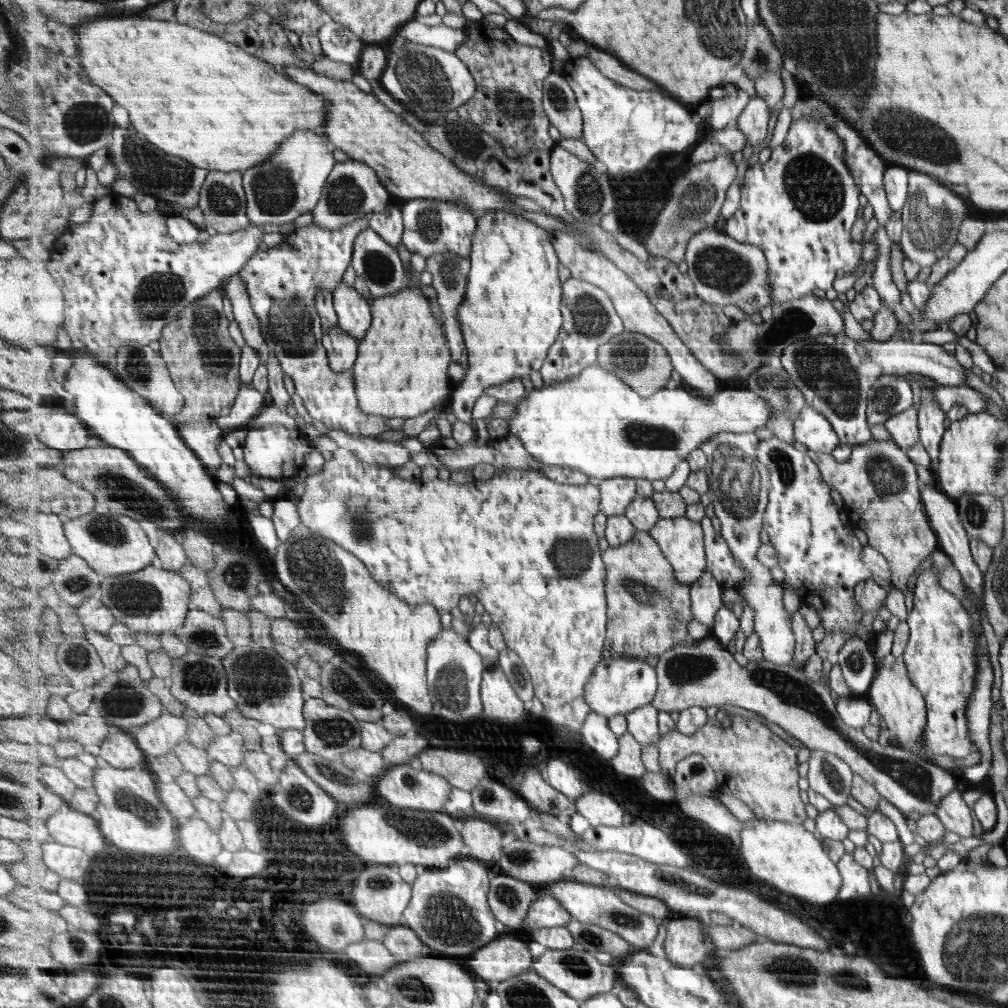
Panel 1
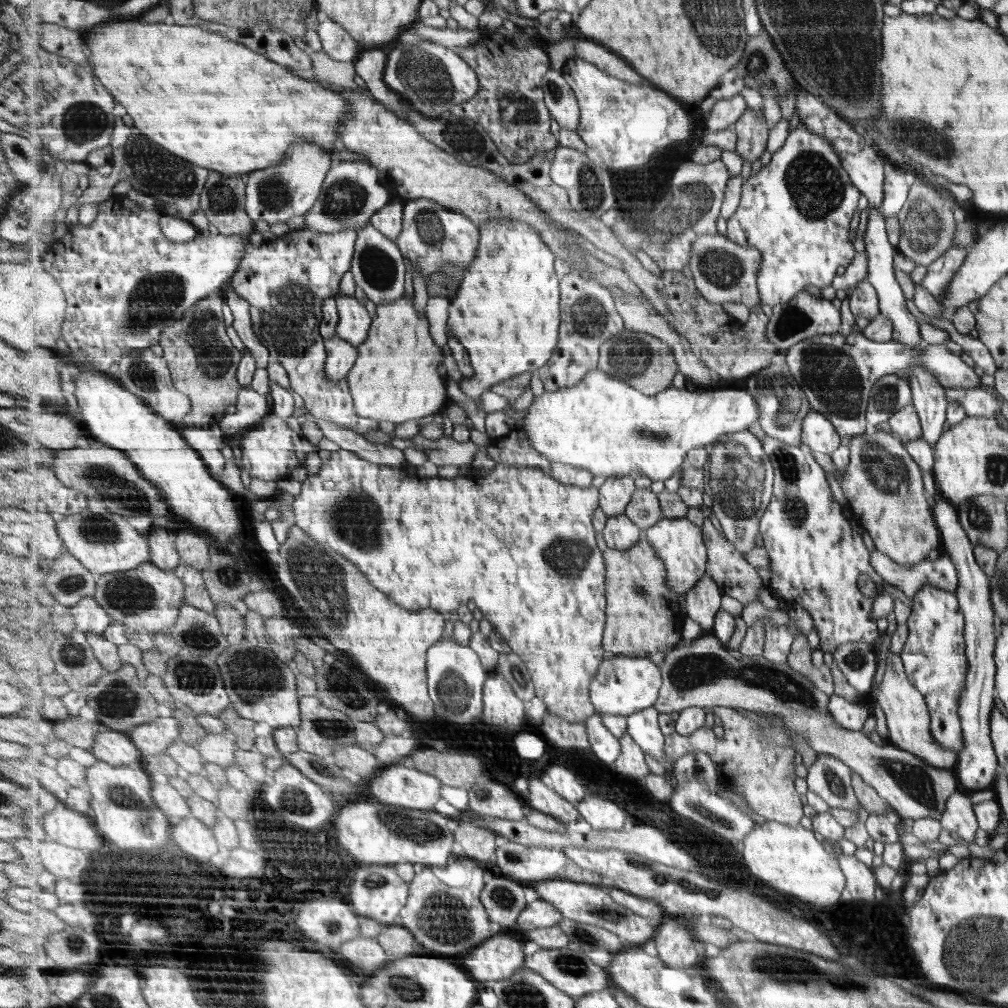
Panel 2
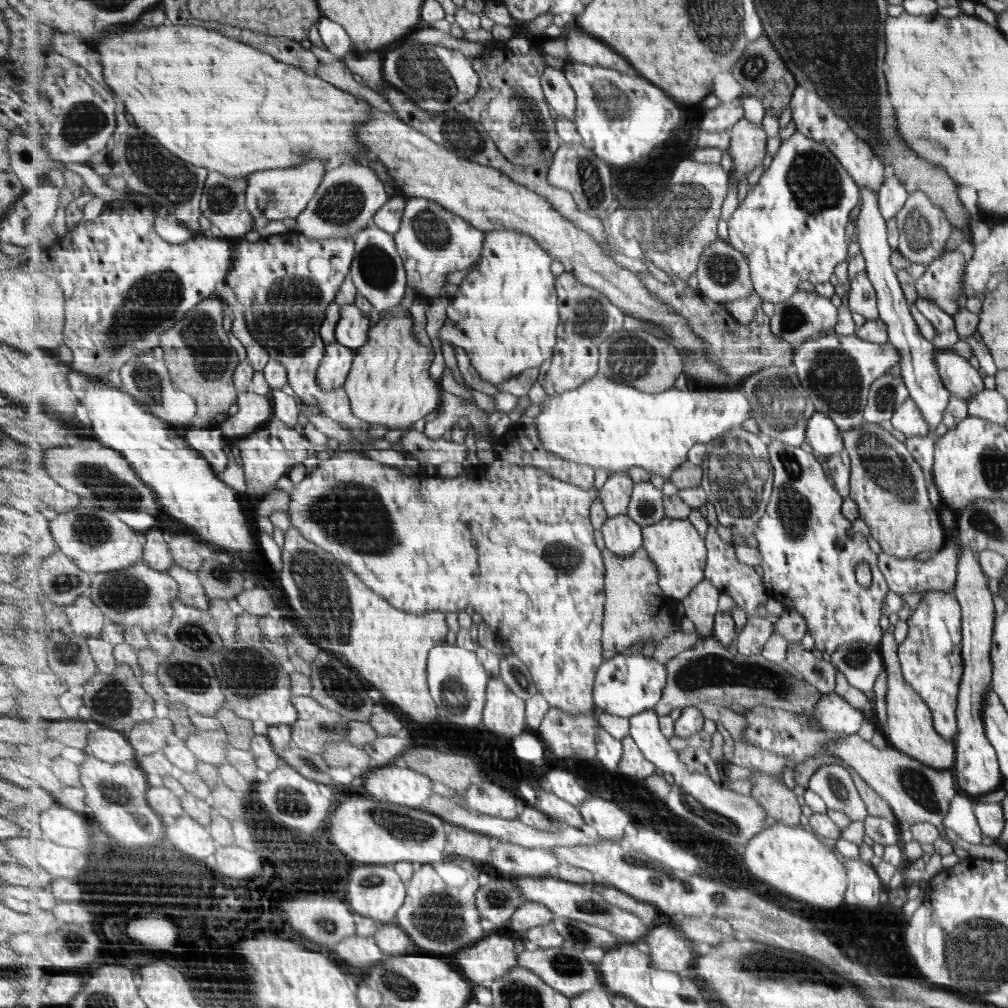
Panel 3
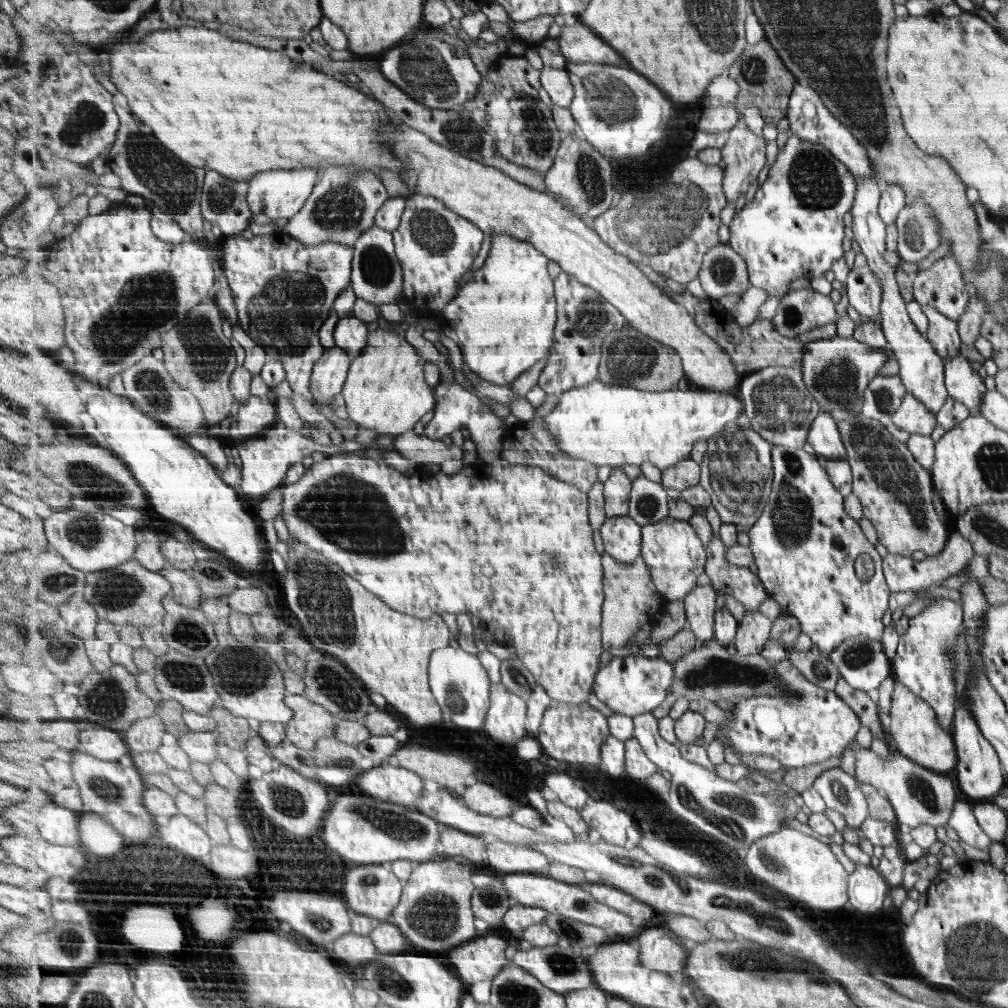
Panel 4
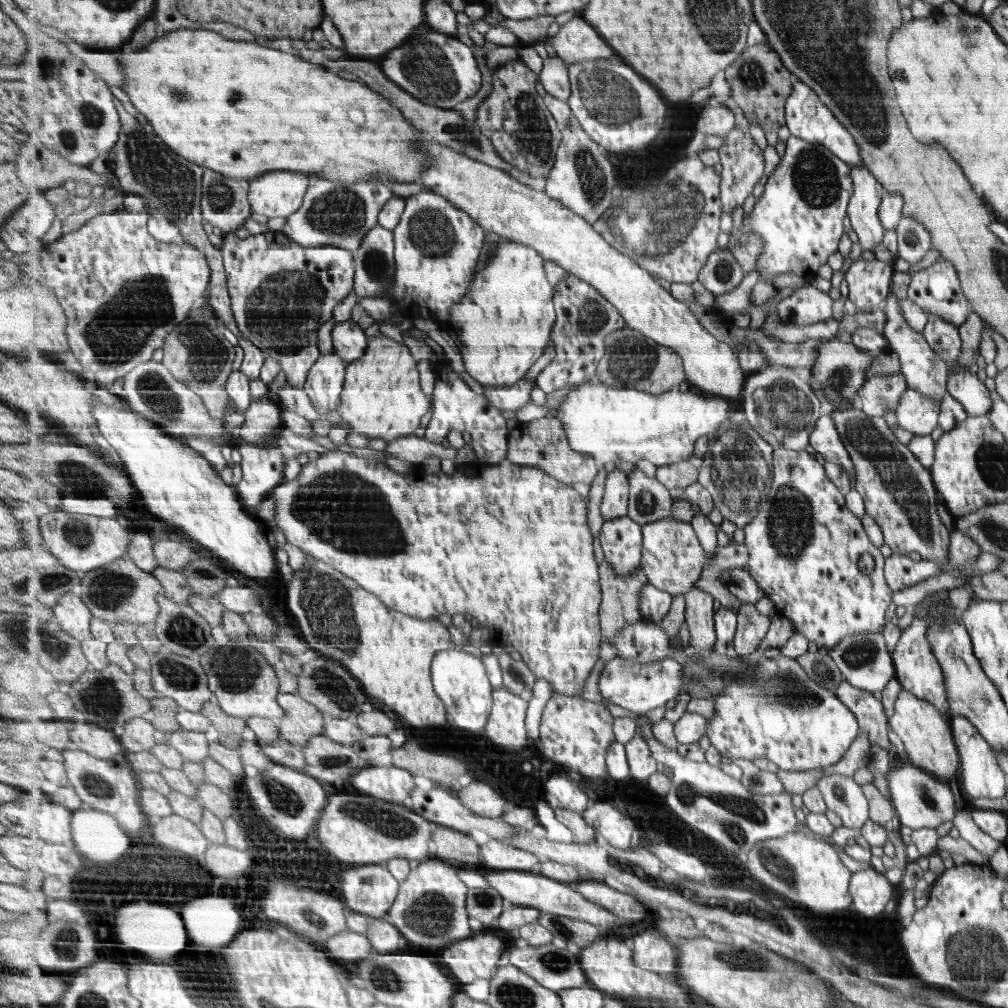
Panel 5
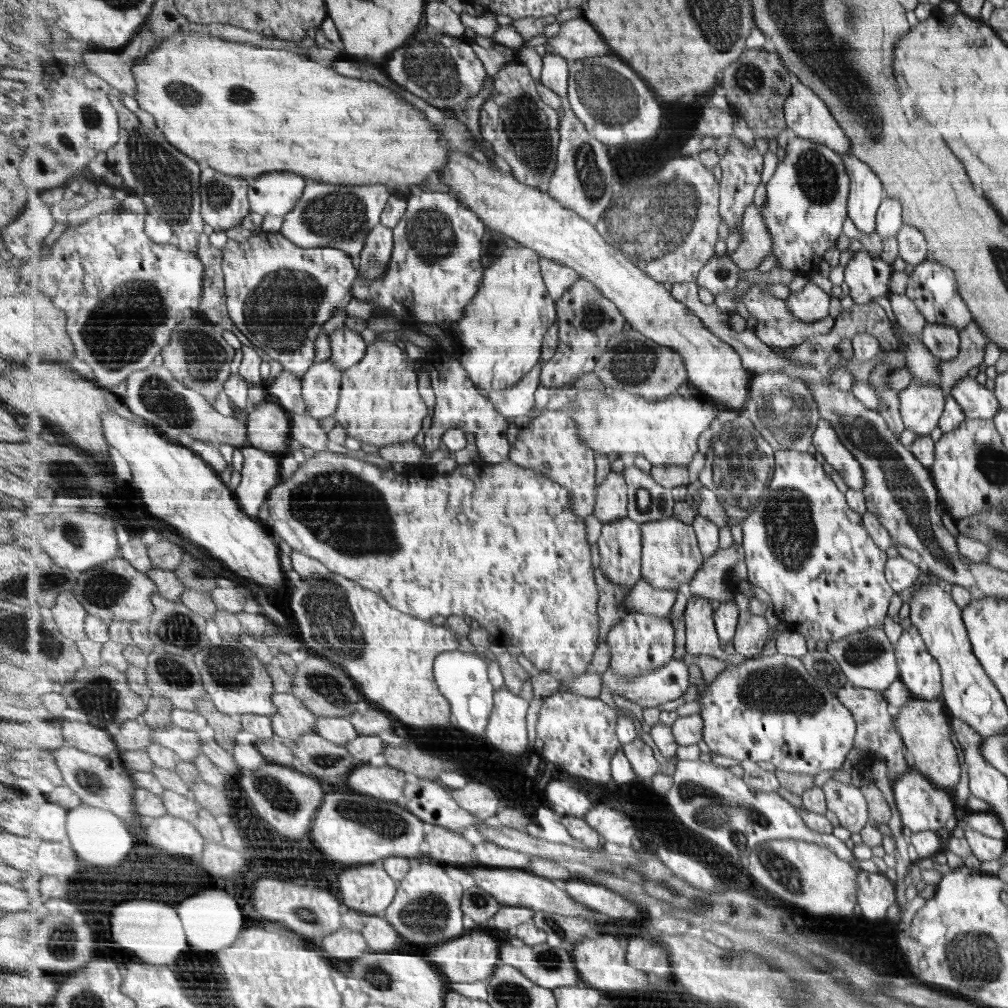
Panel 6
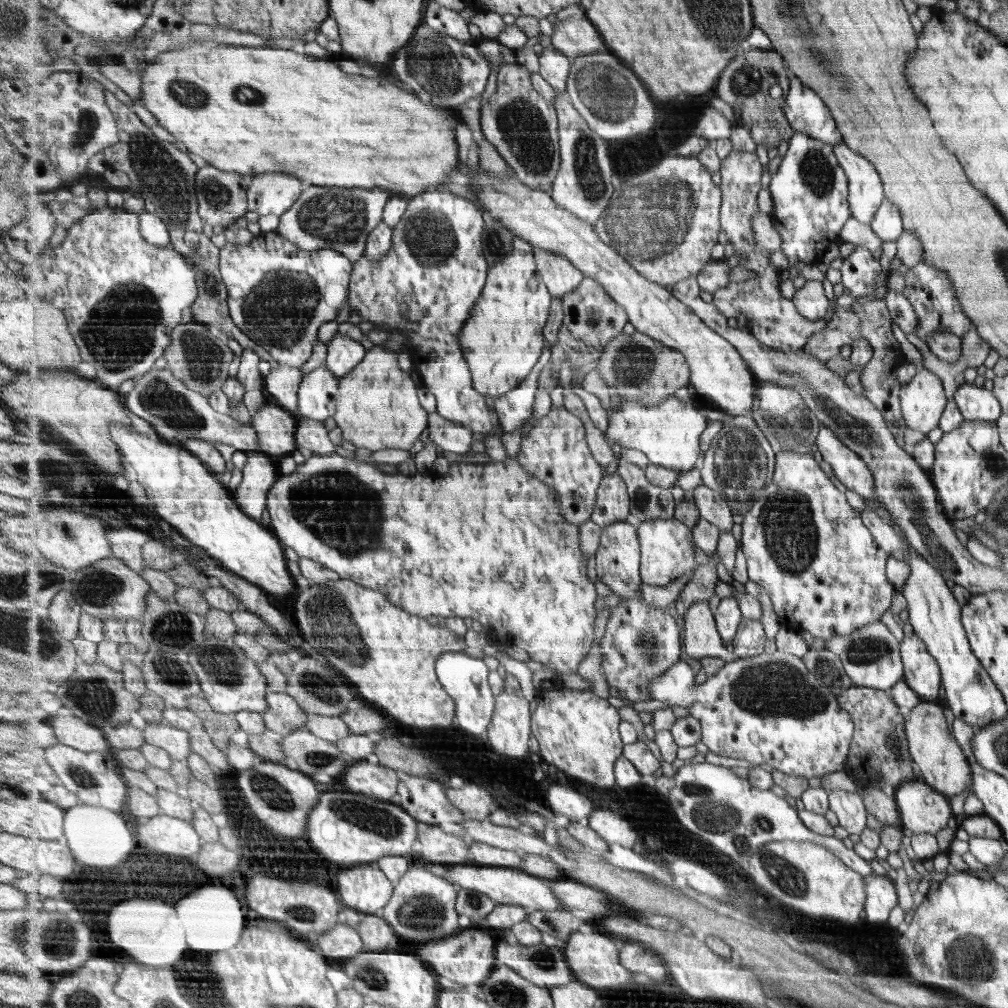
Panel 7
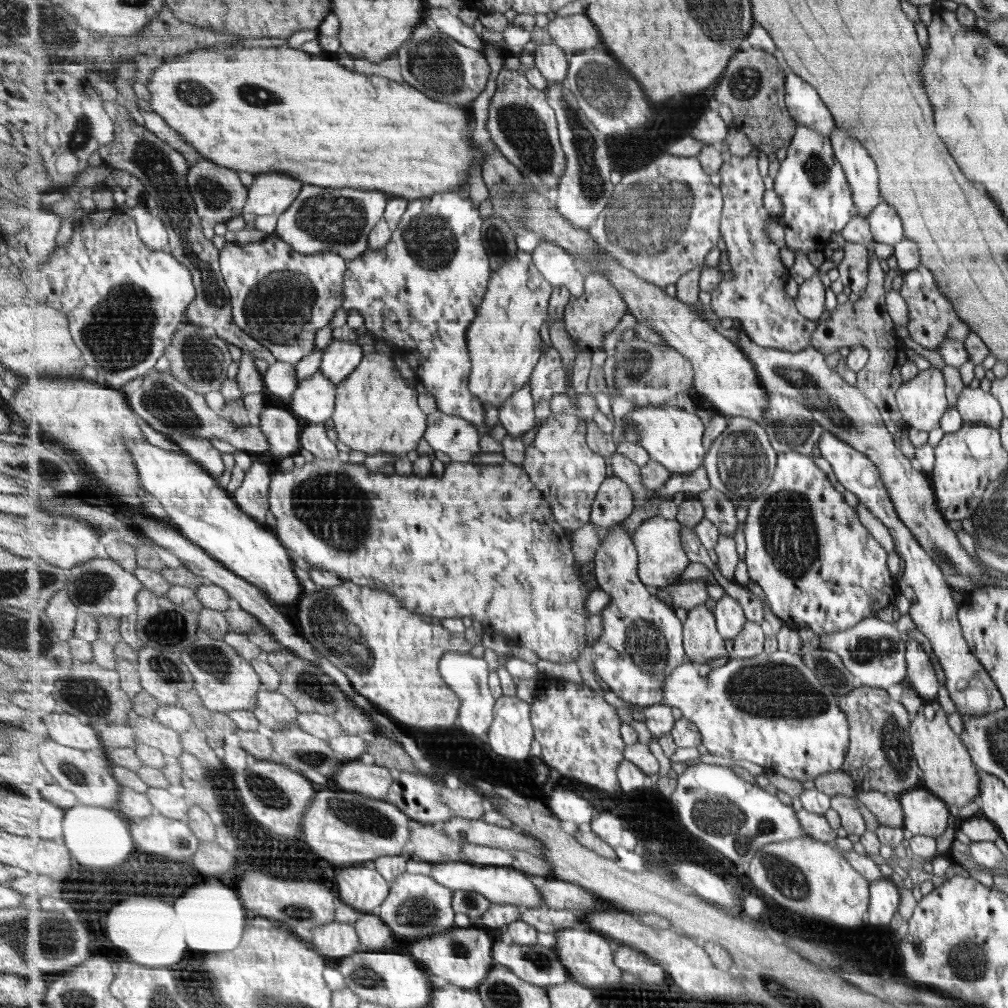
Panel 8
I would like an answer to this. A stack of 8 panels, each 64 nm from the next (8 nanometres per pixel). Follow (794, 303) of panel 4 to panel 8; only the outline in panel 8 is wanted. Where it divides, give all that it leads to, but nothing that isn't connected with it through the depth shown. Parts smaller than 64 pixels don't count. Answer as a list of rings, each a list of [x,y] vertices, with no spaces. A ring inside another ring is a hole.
[[[827,260],[825,264],[818,267],[816,273],[805,279],[800,284],[800,290],[795,302],[800,313],[808,320],[817,321],[825,314],[825,286],[821,280],[821,274],[827,274],[831,268],[838,268],[839,264],[834,264],[833,261]]]

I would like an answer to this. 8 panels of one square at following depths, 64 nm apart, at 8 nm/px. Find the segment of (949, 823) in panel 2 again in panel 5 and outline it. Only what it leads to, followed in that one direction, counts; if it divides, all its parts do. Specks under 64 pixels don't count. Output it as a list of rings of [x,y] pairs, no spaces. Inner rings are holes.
[[[968,806],[956,810],[951,821],[958,830],[959,836],[975,850],[979,851],[979,854],[983,854],[987,858],[990,858],[991,854],[994,854],[995,850],[1002,844],[1002,842],[991,838],[978,826],[975,826],[975,822],[971,820],[970,808]]]

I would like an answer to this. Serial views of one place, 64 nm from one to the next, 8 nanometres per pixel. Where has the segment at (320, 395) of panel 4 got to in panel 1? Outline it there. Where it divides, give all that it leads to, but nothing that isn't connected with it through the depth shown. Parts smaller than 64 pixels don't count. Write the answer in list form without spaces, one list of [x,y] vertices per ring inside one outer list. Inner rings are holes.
[[[338,324],[324,332],[324,346],[328,351],[331,367],[337,374],[352,370],[356,366],[360,342]]]

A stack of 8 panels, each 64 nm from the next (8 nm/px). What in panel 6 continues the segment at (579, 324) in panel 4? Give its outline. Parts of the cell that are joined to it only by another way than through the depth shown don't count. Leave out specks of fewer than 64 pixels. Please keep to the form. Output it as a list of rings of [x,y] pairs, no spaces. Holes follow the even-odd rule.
[[[579,279],[557,300],[559,344],[555,356],[541,370],[541,386],[549,391],[595,370],[595,362],[605,354],[609,338],[623,331],[628,322],[620,307],[601,292],[595,283]]]

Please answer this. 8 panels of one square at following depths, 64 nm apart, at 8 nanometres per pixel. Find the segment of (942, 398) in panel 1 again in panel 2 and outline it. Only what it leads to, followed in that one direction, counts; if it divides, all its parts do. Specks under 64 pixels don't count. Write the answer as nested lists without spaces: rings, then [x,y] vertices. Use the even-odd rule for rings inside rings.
[[[944,388],[944,391],[948,404],[964,407],[965,414],[971,417],[983,416],[994,419],[1001,410],[1001,404],[990,391],[980,388],[967,388],[967,390]]]

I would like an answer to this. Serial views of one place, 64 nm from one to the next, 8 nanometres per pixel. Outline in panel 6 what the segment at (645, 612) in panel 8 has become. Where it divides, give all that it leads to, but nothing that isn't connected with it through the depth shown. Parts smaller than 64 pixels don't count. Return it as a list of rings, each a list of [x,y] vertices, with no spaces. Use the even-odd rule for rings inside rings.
[[[629,518],[605,523],[602,526],[602,536],[598,543],[599,569],[610,582],[616,583],[621,589],[633,589],[642,580],[644,542],[641,526],[641,523]],[[627,610],[623,621],[617,621],[606,637],[611,654],[609,666],[621,678],[633,680],[669,665],[675,658],[675,626],[669,617],[648,616]]]

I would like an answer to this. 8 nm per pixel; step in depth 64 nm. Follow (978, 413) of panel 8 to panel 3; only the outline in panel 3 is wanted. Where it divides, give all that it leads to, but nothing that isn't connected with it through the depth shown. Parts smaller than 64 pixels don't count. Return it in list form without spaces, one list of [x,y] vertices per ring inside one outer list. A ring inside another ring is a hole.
[[[934,347],[933,358],[936,359],[941,382],[951,396],[965,401],[984,389],[982,378],[964,357]]]

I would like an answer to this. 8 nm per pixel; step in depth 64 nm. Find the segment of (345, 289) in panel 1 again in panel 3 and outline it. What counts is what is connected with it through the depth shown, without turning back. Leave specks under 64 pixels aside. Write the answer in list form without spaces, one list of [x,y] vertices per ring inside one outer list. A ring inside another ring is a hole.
[[[353,304],[340,308],[341,319],[336,328],[336,337],[339,344],[355,351],[365,346],[369,338],[369,318]]]

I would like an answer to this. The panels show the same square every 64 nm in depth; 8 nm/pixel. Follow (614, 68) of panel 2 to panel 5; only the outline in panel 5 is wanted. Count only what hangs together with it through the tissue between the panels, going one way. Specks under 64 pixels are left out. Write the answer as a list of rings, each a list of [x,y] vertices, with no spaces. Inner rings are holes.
[[[581,15],[568,20],[559,32],[549,38],[557,56],[568,65],[597,58],[613,58],[613,48],[601,38],[601,34]]]

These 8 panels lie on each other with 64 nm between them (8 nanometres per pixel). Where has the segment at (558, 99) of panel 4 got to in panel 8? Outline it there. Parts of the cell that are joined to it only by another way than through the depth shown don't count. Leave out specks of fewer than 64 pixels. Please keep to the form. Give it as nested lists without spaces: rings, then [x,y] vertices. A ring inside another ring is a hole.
[[[554,43],[541,44],[536,46],[532,54],[534,55],[535,67],[549,83],[566,82],[570,60],[561,46]]]

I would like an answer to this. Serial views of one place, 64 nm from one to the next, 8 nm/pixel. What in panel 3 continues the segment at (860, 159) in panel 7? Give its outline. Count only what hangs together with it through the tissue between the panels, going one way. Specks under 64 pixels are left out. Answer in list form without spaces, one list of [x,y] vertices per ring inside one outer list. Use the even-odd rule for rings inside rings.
[[[860,188],[860,193],[861,208],[856,216],[854,239],[858,241],[860,252],[865,258],[867,275],[873,281],[878,320],[886,327],[886,342],[893,344],[897,351],[901,352],[901,360],[899,362],[900,377],[907,387],[908,398],[913,399],[921,414],[924,415],[925,421],[928,422],[929,436],[934,436],[935,427],[944,420],[944,410],[948,406],[948,397],[951,394],[944,386],[944,383],[941,382],[936,359],[933,358],[934,346],[918,330],[899,283],[895,279],[895,269],[889,263],[891,248],[889,248],[886,240],[885,220],[878,210],[878,195],[875,195],[876,192],[870,190],[870,188]]]

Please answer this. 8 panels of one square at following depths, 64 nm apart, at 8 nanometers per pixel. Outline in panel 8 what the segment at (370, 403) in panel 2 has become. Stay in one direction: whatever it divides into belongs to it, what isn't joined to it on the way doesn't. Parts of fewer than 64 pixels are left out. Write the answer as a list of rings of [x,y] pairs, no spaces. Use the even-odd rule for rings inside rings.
[[[378,347],[378,349],[364,356],[364,360],[357,366],[355,372],[337,385],[336,409],[332,416],[334,429],[338,438],[352,450],[360,450],[366,456],[387,453],[397,456],[397,459],[407,456],[409,452],[417,450],[419,442],[423,440],[428,429],[428,414],[425,414],[417,404],[417,392],[401,377],[393,362],[393,351]]]

